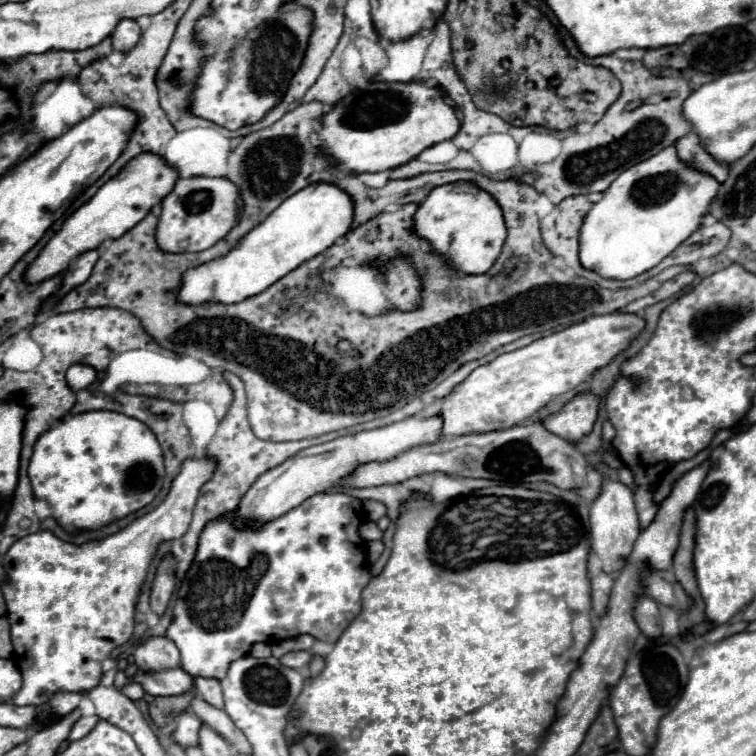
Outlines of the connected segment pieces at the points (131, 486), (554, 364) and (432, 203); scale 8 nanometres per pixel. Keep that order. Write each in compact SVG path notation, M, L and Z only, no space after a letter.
M86 411L80 415L66 415L60 423L56 423L56 427L50 427L44 435L40 435L30 457L28 477L34 497L44 499L52 507L56 523L64 531L78 535L82 531L94 531L110 525L150 505L162 489L166 467L160 443L146 423L116 411Z
M608 313L608 315L596 315L588 317L580 323L574 323L562 331L556 331L548 337L542 337L528 347L516 349L512 353L504 353L496 357L492 363L482 365L474 369L462 385L458 385L440 405L440 415L444 417L444 435L466 435L466 433L486 433L496 429L508 429L512 425L518 425L520 421L532 417L536 411L540 411L552 397L558 397L568 391L580 389L592 375L606 367L610 361L614 361L616 355L620 355L644 329L646 321L638 313Z
M470 181L434 187L416 211L416 231L420 231L438 253L448 255L452 267L468 275L488 271L506 241L506 223L498 201Z

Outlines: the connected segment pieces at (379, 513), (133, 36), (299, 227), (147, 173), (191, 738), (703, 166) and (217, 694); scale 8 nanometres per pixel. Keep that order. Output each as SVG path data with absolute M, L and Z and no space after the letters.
M364 501L364 509L366 509L370 521L378 521L386 513L386 507L382 503L376 503L376 501Z
M124 19L112 33L112 49L120 53L128 53L140 41L140 29L134 19Z
M312 183L288 197L264 223L256 225L244 239L240 239L238 247L228 255L196 269L188 269L178 299L182 303L200 305L206 301L238 303L246 297L258 295L300 263L334 245L350 231L352 221L354 201L344 189L334 183Z
M146 151L144 155L138 155L136 159L128 161L116 177L106 181L88 203L78 207L62 223L60 231L54 233L54 237L40 251L40 255L28 265L28 269L24 273L24 281L28 285L38 285L46 279L58 277L82 253L98 249L106 239L122 237L128 229L132 229L136 223L140 223L154 205L162 203L162 199L172 191L176 181L178 181L176 169L170 167L160 155L156 155L152 151Z
M182 713L176 717L176 729L174 729L174 739L184 745L184 747L190 747L190 745L196 745L198 743L198 727L200 727L200 721L190 717L188 713Z
M688 133L682 139L676 141L676 149L680 159L684 159L684 163L692 163L696 169L716 177L720 183L724 179L728 179L730 173L730 165L716 161L700 143L700 137L696 133Z
M194 679L194 681L196 681L196 695L200 699L204 699L212 707L218 707L218 709L224 707L222 689L220 689L218 679Z

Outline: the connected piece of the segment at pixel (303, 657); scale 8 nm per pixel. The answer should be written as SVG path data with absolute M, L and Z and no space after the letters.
M294 651L294 653L286 653L284 657L280 657L280 663L284 667L298 669L298 671L306 671L308 661L310 661L310 651Z

